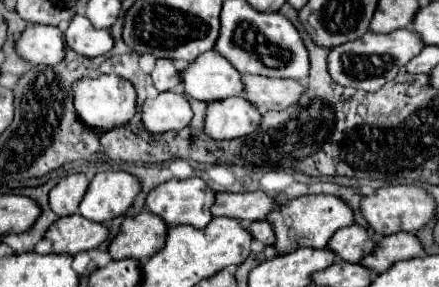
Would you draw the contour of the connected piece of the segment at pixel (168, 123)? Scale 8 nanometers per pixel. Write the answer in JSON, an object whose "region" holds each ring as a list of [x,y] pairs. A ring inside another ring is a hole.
{"region":[[[164,91],[156,99],[146,99],[142,105],[142,125],[150,133],[178,131],[192,119],[192,109],[184,95]]]}

